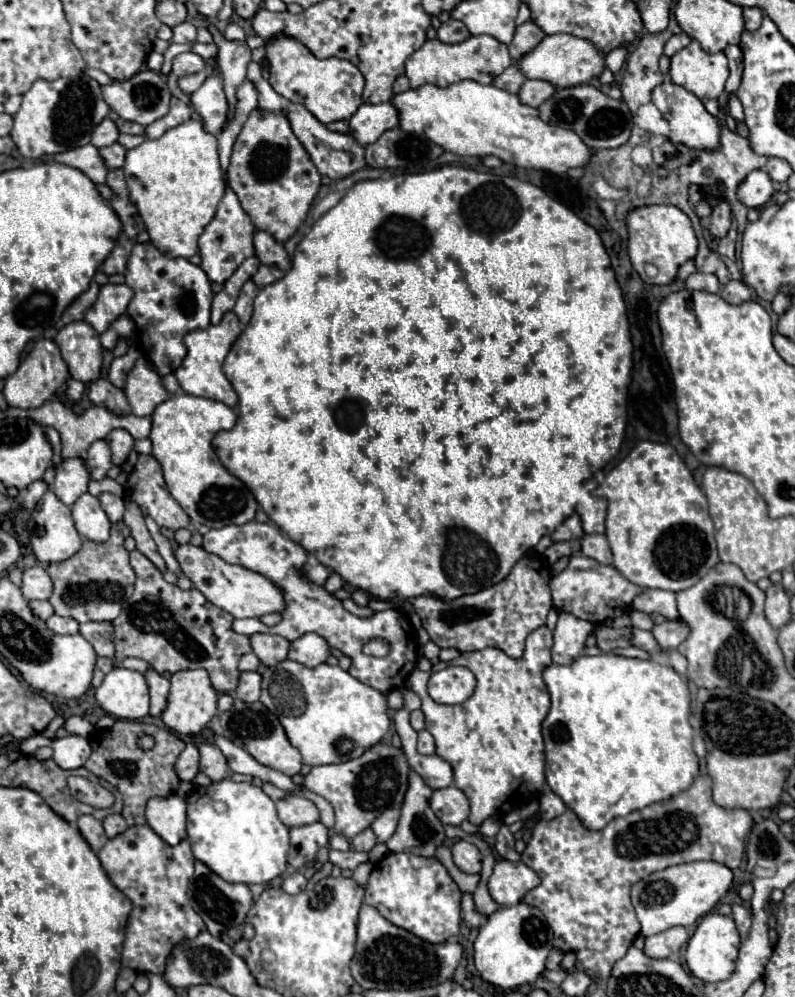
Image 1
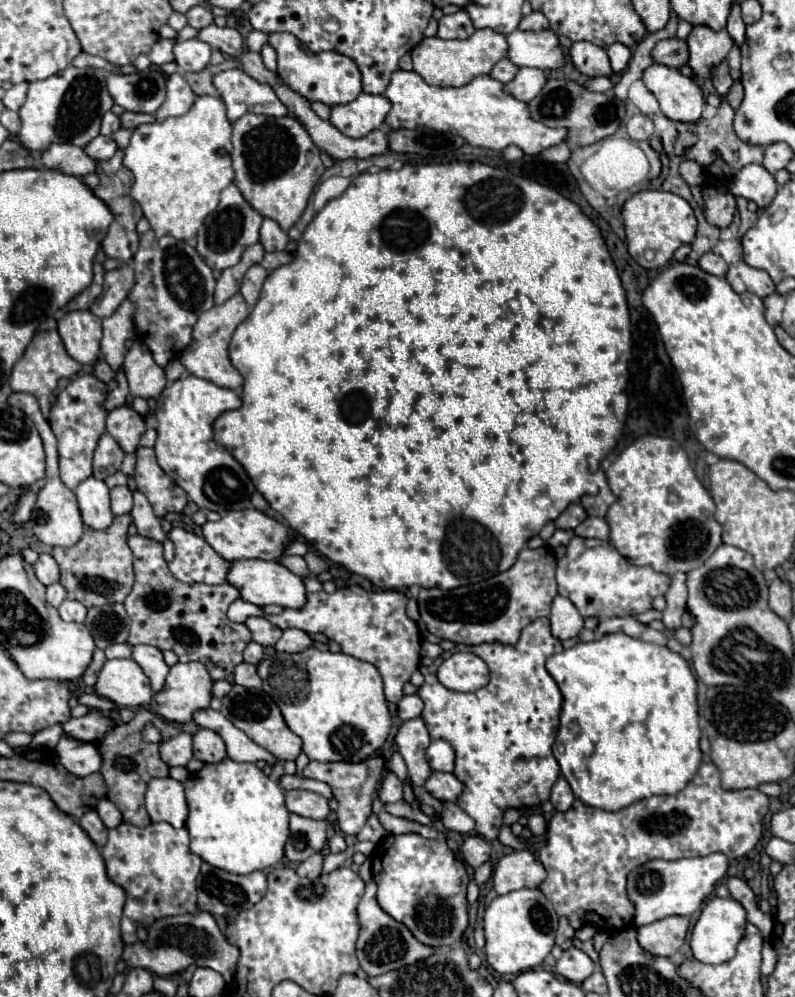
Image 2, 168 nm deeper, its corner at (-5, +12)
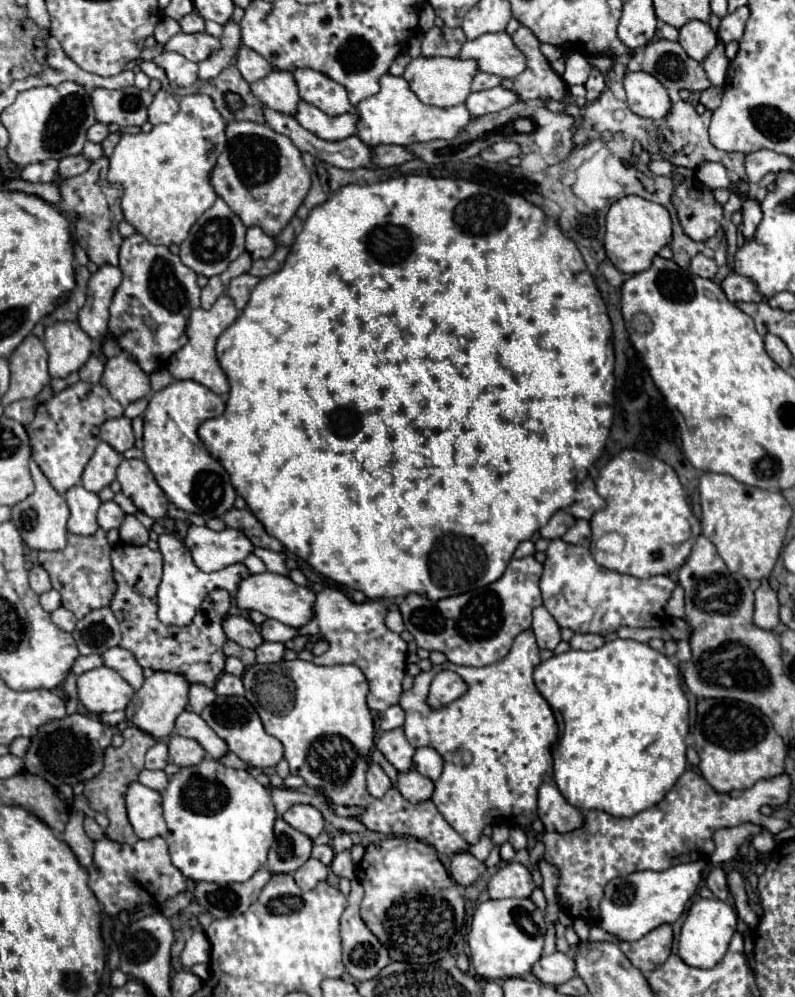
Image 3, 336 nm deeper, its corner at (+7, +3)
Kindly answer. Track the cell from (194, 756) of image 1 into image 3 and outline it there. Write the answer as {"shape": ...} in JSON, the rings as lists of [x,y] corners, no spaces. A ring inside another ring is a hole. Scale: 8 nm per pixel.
{"shape":[[[155,743],[145,755],[145,769],[165,769],[169,763],[169,747],[165,743]]]}

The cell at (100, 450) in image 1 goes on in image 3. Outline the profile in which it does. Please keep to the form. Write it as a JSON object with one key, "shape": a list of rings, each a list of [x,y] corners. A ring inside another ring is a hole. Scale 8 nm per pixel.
{"shape":[[[101,441],[83,471],[83,487],[87,491],[99,493],[115,479],[115,471],[119,463],[121,463],[121,455],[113,447]]]}

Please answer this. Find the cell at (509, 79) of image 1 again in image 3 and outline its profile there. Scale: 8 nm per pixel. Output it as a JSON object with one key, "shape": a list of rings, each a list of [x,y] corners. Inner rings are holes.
{"shape":[[[479,71],[477,75],[475,75],[475,79],[473,79],[473,85],[471,85],[471,91],[483,91],[483,89],[491,89],[491,87],[497,87],[497,85],[501,85],[501,77],[497,77],[497,75],[489,75],[489,73],[483,73],[483,71]]]}

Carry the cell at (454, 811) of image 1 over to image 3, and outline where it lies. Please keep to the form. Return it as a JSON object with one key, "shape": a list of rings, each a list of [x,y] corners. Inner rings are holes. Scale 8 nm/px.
{"shape":[[[411,769],[409,773],[399,773],[399,781],[395,787],[411,803],[429,801],[435,791],[435,783],[423,775],[419,775],[415,769]]]}

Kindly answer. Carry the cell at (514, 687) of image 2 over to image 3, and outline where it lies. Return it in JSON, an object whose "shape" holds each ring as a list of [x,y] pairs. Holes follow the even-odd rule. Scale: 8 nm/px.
{"shape":[[[529,629],[517,635],[509,655],[501,663],[491,663],[485,667],[465,667],[447,661],[442,665],[433,666],[429,671],[419,673],[415,677],[413,689],[405,691],[399,699],[399,705],[405,711],[403,731],[409,743],[413,747],[433,747],[445,761],[443,773],[435,781],[435,793],[431,801],[469,845],[475,845],[479,841],[487,825],[523,829],[529,827],[537,817],[537,791],[545,781],[551,781],[553,777],[551,745],[557,739],[557,723],[549,703],[533,683],[533,671],[539,663],[539,647],[535,643],[533,631]],[[442,669],[459,673],[469,683],[469,691],[461,699],[441,709],[431,709],[427,703],[428,690],[433,676]]]}

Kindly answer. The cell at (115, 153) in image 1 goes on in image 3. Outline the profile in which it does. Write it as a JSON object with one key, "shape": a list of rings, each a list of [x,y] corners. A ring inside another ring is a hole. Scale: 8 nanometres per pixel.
{"shape":[[[81,153],[79,155],[69,155],[69,157],[59,161],[59,175],[61,175],[61,179],[81,175],[89,169],[89,165],[91,165],[91,161],[85,159]]]}

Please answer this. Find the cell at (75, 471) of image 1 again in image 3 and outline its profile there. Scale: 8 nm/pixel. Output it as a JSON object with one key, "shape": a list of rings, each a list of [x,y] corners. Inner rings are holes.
{"shape":[[[77,381],[75,385],[59,391],[47,403],[37,407],[31,423],[31,449],[33,459],[59,495],[69,487],[81,485],[81,473],[99,443],[99,427],[109,417],[121,417],[123,407],[109,395],[103,385]]]}

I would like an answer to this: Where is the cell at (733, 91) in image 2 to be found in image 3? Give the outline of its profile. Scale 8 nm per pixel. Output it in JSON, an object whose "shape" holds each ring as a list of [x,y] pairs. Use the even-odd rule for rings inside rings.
{"shape":[[[709,87],[709,89],[705,89],[703,93],[701,93],[701,103],[707,107],[707,109],[711,109],[711,111],[715,111],[719,105],[721,105],[721,99],[723,99],[723,87]]]}

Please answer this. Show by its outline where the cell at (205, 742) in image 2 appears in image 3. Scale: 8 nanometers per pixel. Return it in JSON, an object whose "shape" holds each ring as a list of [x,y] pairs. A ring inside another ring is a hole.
{"shape":[[[173,735],[169,739],[169,757],[177,767],[191,767],[199,765],[205,759],[205,751],[195,739]]]}

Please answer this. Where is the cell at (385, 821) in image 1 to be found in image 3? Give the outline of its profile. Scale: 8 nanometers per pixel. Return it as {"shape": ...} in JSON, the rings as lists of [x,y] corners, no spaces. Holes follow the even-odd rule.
{"shape":[[[371,765],[369,767],[369,771],[367,771],[367,791],[375,797],[375,799],[381,799],[385,793],[387,793],[387,789],[391,789],[393,785],[391,785],[391,781],[389,781],[389,777],[383,773],[383,769],[379,767],[379,765]]]}

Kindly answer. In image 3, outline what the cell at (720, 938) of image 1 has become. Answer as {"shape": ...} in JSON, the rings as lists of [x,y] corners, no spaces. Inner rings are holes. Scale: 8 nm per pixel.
{"shape":[[[699,899],[691,905],[687,919],[683,923],[681,937],[679,937],[679,957],[689,967],[711,969],[727,953],[727,947],[735,929],[737,929],[737,913],[733,911],[729,903],[719,901],[719,899]]]}

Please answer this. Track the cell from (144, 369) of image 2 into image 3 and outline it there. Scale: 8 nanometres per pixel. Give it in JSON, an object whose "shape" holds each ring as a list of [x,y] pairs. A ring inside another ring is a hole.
{"shape":[[[125,351],[117,357],[107,359],[103,385],[109,389],[111,397],[117,399],[123,407],[151,395],[149,375],[145,375],[139,363]]]}

